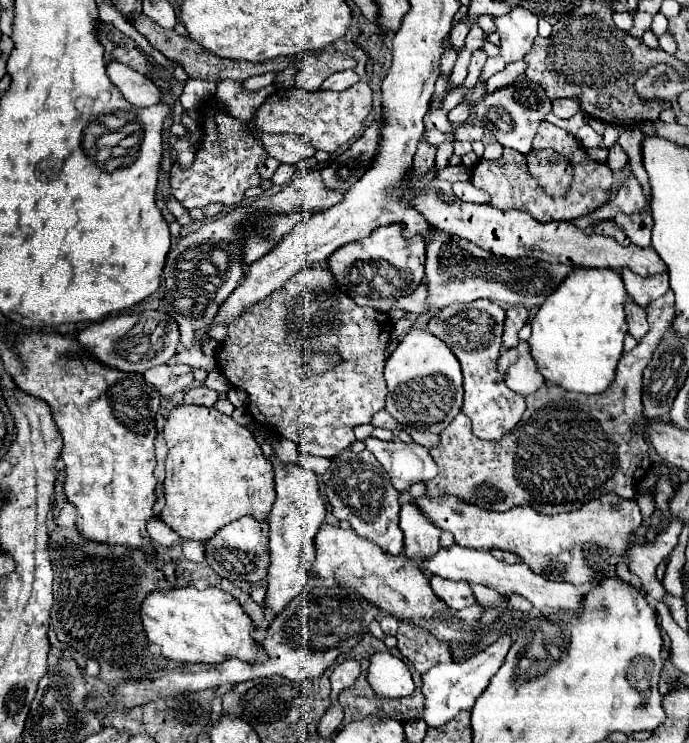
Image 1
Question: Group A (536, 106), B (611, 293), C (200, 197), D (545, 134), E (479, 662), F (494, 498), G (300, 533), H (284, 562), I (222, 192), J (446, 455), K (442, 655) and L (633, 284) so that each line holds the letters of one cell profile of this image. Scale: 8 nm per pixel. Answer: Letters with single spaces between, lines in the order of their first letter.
A
B
C I
D
E
F J
G H
K
L

